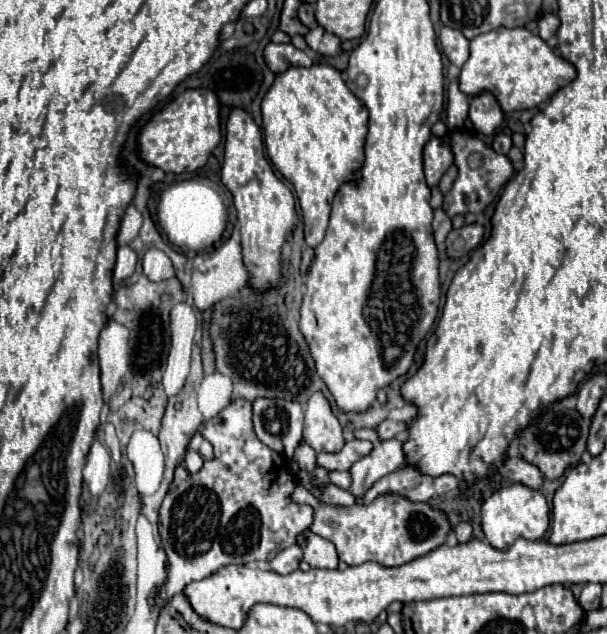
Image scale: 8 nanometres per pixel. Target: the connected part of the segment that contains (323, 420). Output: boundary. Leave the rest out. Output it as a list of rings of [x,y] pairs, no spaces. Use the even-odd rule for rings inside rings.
[[[315,392],[305,404],[303,440],[315,452],[337,452],[345,444],[343,428],[323,392]]]

